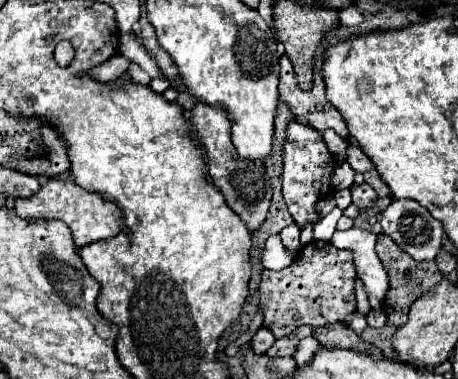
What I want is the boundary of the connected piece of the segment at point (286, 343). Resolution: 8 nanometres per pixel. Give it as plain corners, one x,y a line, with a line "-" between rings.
299,327
297,331
293,331
293,335
275,341
275,343
271,345
271,349
267,351
267,355
271,355
271,357
295,355
295,349
297,349
299,341
301,341
303,337
309,337
309,335
313,335
313,327

